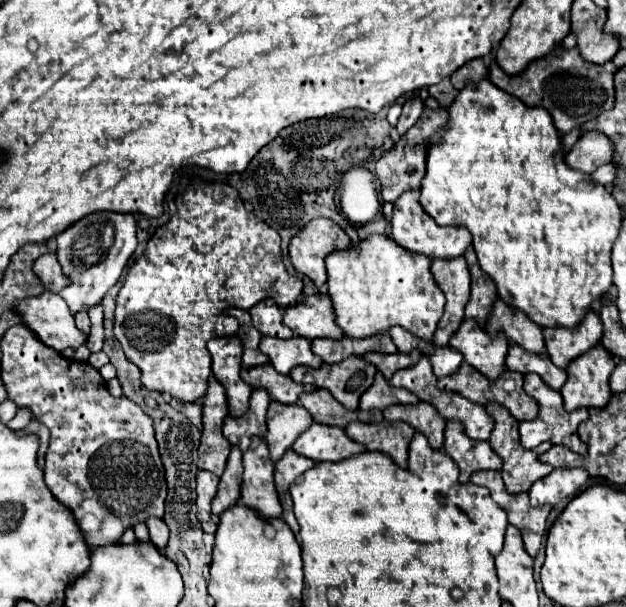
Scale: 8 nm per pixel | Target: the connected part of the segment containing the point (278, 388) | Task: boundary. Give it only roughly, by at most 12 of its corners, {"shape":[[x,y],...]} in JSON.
{"shape":[[271,363],[241,369],[241,379],[279,403],[297,403],[313,385],[295,383]]}

